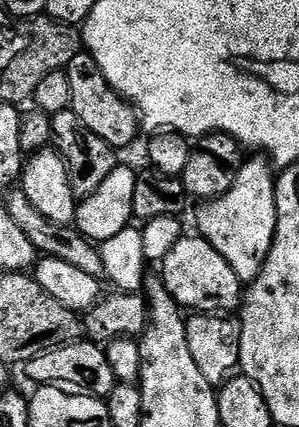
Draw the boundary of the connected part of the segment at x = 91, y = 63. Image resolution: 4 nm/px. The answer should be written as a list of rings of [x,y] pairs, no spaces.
[[[81,51],[68,63],[65,70],[69,79],[69,95],[71,96],[70,109],[75,112],[77,119],[93,131],[105,143],[109,143],[112,149],[122,151],[126,145],[131,145],[135,141],[135,136],[141,133],[141,122],[139,114],[135,112],[135,106],[121,96],[112,88],[111,84],[101,75],[101,67],[91,58],[91,54]]]

